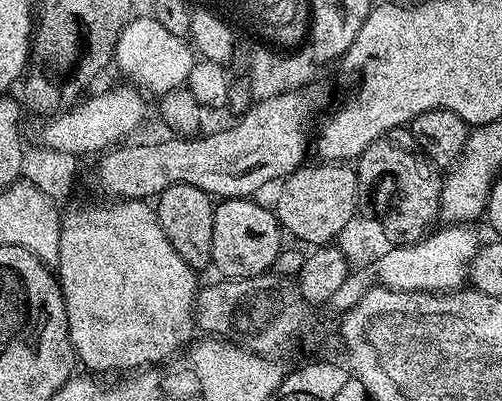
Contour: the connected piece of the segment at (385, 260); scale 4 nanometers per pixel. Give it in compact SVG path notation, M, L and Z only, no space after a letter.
M449 224L414 244L393 245L374 265L379 278L377 281L396 292L446 294L461 289L467 281L471 259L480 247L480 239L473 228L467 224Z

